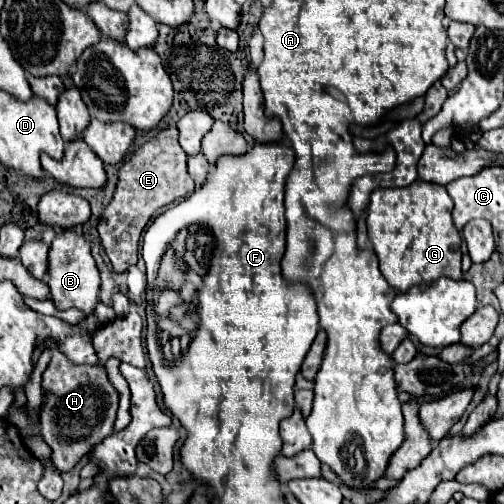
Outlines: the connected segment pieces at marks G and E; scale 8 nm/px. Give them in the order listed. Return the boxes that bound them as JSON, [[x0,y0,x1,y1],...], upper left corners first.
[[368,180,462,292],[98,126,194,272]]

